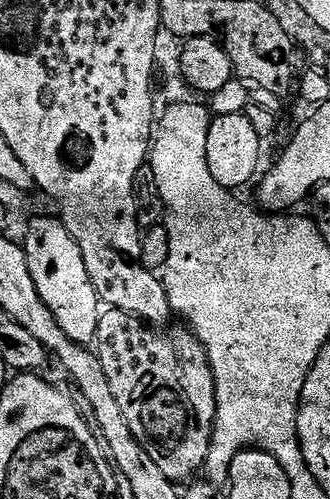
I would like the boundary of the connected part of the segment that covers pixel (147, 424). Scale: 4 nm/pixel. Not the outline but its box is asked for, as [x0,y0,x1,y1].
[95,308,217,482]

